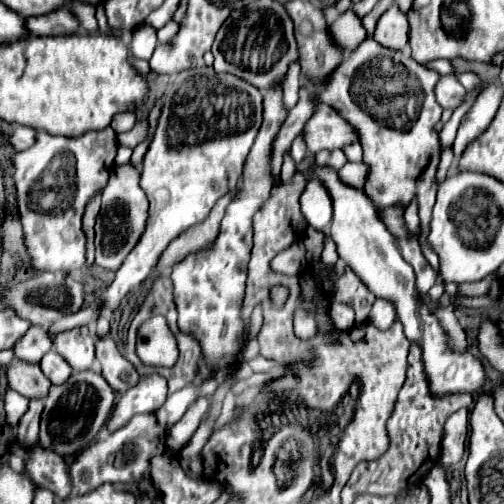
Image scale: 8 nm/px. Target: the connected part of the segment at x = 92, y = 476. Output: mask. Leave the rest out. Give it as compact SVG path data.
M136 415L134 419L130 419L128 425L124 425L122 429L114 431L112 435L108 435L104 441L96 441L90 447L86 447L76 461L70 465L70 479L72 479L72 487L78 489L78 495L86 495L90 491L94 491L96 487L104 485L104 483L136 483L138 479L144 477L144 473L148 471L150 459L158 453L164 451L164 429L156 423L156 415Z

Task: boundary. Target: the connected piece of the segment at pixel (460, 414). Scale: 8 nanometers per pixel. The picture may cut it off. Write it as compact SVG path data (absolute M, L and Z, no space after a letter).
M460 409L452 413L452 417L444 425L444 437L440 445L440 465L450 467L456 465L464 455L464 441L468 433L468 409Z

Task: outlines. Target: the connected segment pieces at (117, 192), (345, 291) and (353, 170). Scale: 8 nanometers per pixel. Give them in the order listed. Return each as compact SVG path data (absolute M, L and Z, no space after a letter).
M132 165L114 167L110 181L102 193L102 209L96 219L96 265L118 271L126 255L132 251L132 247L138 243L144 223L148 217L148 199L144 191L138 187L140 171Z
M346 267L346 273L334 285L332 301L348 303L356 311L356 323L362 323L368 319L374 299L372 291L368 291L368 287L364 287L364 283L360 283L360 279Z
M346 162L344 167L338 171L340 179L347 185L362 189L366 179L366 167L363 162Z

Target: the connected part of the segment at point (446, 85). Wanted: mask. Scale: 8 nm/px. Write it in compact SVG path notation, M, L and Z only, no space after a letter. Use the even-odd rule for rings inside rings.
M442 75L434 87L434 93L436 93L436 101L444 109L456 109L464 99L466 89L458 83L458 79L454 75Z

